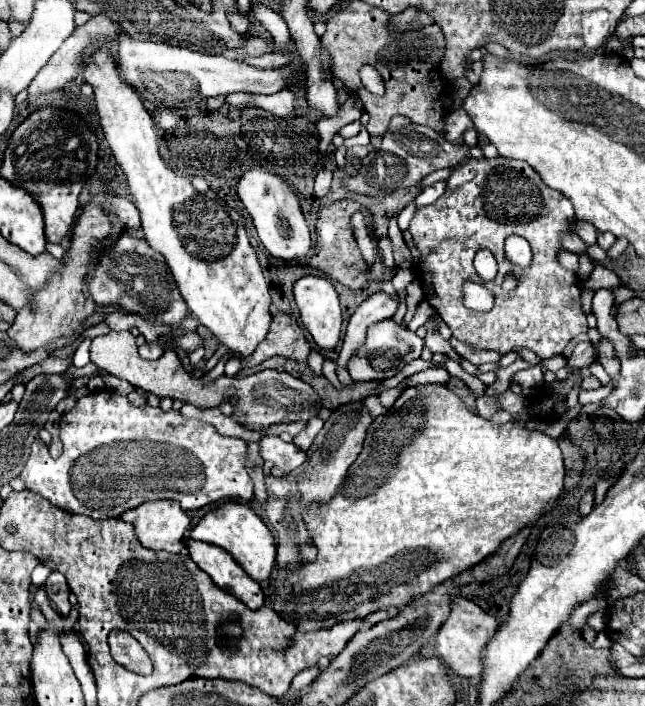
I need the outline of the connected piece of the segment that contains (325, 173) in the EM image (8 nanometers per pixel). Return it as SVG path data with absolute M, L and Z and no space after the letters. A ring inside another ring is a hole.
M319 170L315 176L315 194L317 196L325 196L329 194L329 186L331 186L331 172L329 170Z

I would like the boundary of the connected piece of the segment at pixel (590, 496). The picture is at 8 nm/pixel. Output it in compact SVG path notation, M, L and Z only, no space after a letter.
M594 487L590 488L581 498L578 507L578 514L581 517L587 516L594 507Z

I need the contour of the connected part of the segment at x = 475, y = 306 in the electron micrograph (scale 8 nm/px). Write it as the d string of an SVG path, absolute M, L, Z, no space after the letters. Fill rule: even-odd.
M469 280L463 284L463 304L465 304L465 308L469 308L473 312L489 312L493 308L493 302L495 302L495 296L485 286L469 282Z

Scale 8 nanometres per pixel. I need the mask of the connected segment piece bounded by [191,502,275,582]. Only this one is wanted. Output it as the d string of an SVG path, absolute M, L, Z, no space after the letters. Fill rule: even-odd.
M225 502L217 508L209 510L199 520L199 524L191 530L191 538L201 540L201 542L209 542L209 544L215 544L215 546L227 550L255 582L267 580L271 576L273 568L275 568L275 540L273 540L273 534L265 526L265 522L247 504Z

